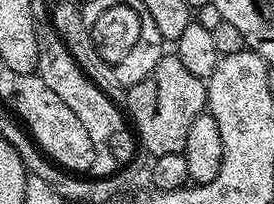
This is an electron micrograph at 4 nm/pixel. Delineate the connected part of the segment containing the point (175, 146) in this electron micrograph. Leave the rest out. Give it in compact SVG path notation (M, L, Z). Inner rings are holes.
M176 55L165 56L143 83L135 83L128 90L127 117L140 148L142 145L153 157L184 153L191 123L207 109L205 86L206 82L191 75Z

